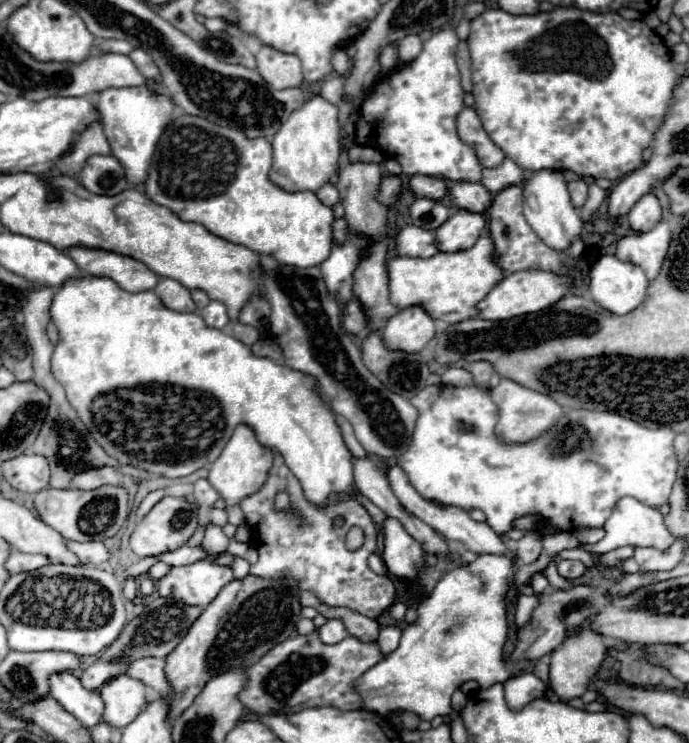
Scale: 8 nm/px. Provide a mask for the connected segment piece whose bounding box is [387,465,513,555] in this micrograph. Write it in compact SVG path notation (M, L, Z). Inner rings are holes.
M393 465L393 467L387 469L387 481L389 481L395 497L399 497L401 505L403 505L409 513L417 515L421 521L425 521L427 525L431 525L431 527L433 527L437 533L441 533L445 539L463 541L463 543L467 545L467 549L473 551L473 553L477 553L477 555L481 555L481 553L513 555L513 553L505 547L505 543L499 539L499 535L497 535L487 523L477 523L477 521L473 521L465 509L459 509L459 507L455 507L455 505L439 505L439 503L435 503L435 501L423 499L423 497L411 487L411 483L407 481L407 475L403 473L403 469L401 469L399 465Z

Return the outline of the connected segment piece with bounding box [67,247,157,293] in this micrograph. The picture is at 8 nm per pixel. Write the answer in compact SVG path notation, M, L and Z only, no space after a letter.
M69 247L67 253L83 273L113 279L125 291L149 291L157 285L157 275L131 257L89 247Z

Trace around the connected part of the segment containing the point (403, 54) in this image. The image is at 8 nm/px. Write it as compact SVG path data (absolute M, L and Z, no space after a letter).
M409 35L409 37L405 37L399 45L397 45L397 51L399 51L399 59L403 61L403 63L407 63L407 61L413 61L417 55L419 55L419 51L421 51L421 39L417 37L417 35Z

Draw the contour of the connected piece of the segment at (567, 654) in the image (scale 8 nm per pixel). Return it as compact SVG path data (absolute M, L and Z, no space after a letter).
M585 621L579 629L577 635L571 635L567 637L567 641L555 649L551 653L551 669L549 669L549 687L557 693L557 697L561 701L569 701L569 699L575 699L575 697L581 697L587 689L589 689L589 683L591 679L597 675L601 663L603 663L603 657L605 657L605 651L607 651L607 645L605 645L605 637L595 633L589 623Z

